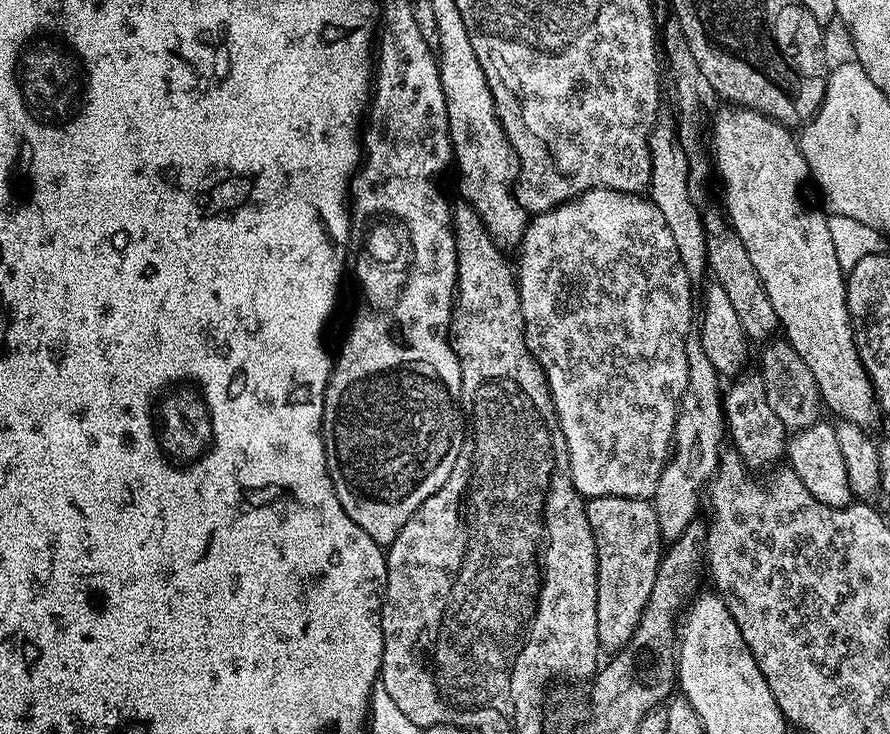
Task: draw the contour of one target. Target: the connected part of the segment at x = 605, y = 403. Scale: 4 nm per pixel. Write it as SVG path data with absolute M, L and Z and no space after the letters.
M591 188L591 189L590 189L590 190L589 190L589 191L588 191L588 192L583 192L583 194L582 194L582 195L580 195L580 196L578 196L578 197L576 197L576 199L575 199L575 200L569 200L569 201L568 201L568 202L567 202L567 203L562 203L562 204L557 204L557 206L556 206L556 207L555 207L555 208L552 208L552 209L550 209L550 210L549 210L549 211L548 211L548 212L541 212L541 213L539 213L539 215L537 215L537 216L536 216L536 217L535 217L535 218L532 218L532 219L529 219L529 221L528 221L528 228L527 228L527 229L526 229L526 231L524 231L524 236L523 236L523 237L522 237L522 239L521 239L521 240L520 240L520 242L519 242L519 245L518 245L518 253L519 253L519 252L520 252L520 261L518 261L518 262L517 262L517 261L515 261L515 264L514 264L514 275L515 275L515 278L516 278L516 286L517 286L517 288L519 288L519 290L520 290L520 305L521 305L521 306L522 306L522 318L523 318L523 319L524 319L524 341L525 341L525 342L526 342L526 346L527 346L527 347L528 347L528 349L529 349L529 350L530 350L530 354L531 354L531 355L532 355L532 357L534 357L534 359L535 359L535 360L536 360L536 363L537 363L537 364L539 364L539 365L540 365L540 368L541 368L541 370L542 370L542 371L544 371L544 379L545 379L545 381L546 381L546 383L547 383L547 385L548 385L548 393L549 393L549 394L550 394L550 395L552 395L552 401L553 401L553 402L554 402L554 406L555 406L555 407L556 407L556 422L557 422L557 425L558 425L558 427L559 427L559 428L560 428L560 429L561 429L561 430L562 430L562 434L563 434L563 435L564 435L564 437L565 437L565 438L566 438L566 450L567 450L567 451L568 451L568 469L569 469L569 470L570 470L570 478L571 478L571 479L572 479L572 484L573 484L573 486L575 486L575 488L576 488L576 491L577 491L577 492L579 492L579 493L580 493L580 495L581 495L581 496L583 496L583 497L585 497L585 498L591 498L591 497L594 497L594 496L621 496L621 497L622 497L622 498L626 498L626 499L627 499L627 500L647 500L647 501L651 501L651 500L652 500L652 499L653 499L653 497L655 497L655 495L656 495L656 487L657 487L657 486L658 486L658 478L659 478L659 477L660 477L660 475L661 475L661 474L662 474L662 470L663 470L663 469L664 469L664 466L665 466L665 464L667 464L667 462L668 462L668 457L669 457L669 455L670 455L670 453L671 453L671 450L672 450L672 435L673 435L673 434L674 434L674 430L675 430L675 429L676 429L676 415L677 415L677 414L678 414L678 413L680 413L680 399L682 399L682 398L683 398L683 396L684 396L684 391L685 391L685 390L686 390L686 382L687 382L687 381L688 381L688 359L687 359L687 358L686 358L686 342L687 342L687 341L688 341L688 339L689 339L689 338L690 338L690 333L691 333L691 332L688 332L688 331L690 331L690 330L691 330L691 328L692 328L692 331L693 331L693 328L694 328L694 322L693 322L693 326L692 326L692 288L694 288L694 284L693 284L693 281L691 281L691 280L689 280L689 278L688 278L688 275L687 275L687 274L686 274L686 270L685 270L685 269L684 269L684 267L683 267L683 266L682 266L682 258L678 258L678 250L677 250L677 249L676 249L676 247L674 247L674 238L673 238L673 237L672 237L672 236L671 236L671 234L670 234L670 226L666 226L666 218L662 218L662 210L658 210L658 206L654 206L654 205L653 205L653 204L652 204L652 201L651 201L651 199L648 199L648 198L645 198L645 197L644 197L644 196L643 196L643 195L640 195L640 194L633 194L633 193L630 193L630 192L619 192L619 191L618 191L618 190L610 190L610 189L609 189L609 188Z

